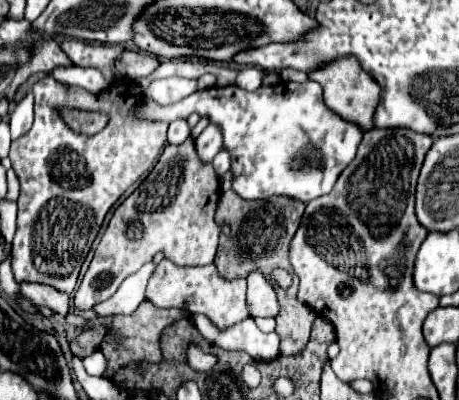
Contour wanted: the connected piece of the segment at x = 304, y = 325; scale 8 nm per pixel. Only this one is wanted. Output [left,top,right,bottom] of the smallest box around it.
[280,307,316,357]

